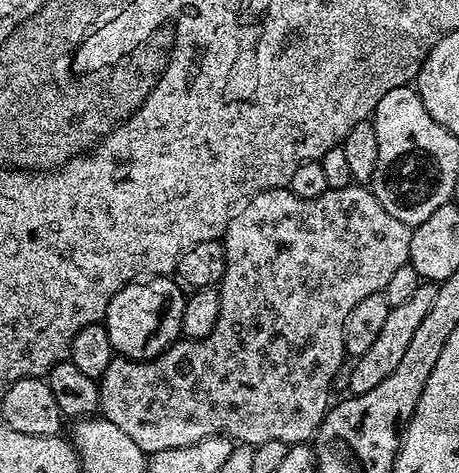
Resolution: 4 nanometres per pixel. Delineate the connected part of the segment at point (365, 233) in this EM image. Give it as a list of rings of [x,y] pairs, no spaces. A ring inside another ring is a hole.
[[[356,182],[348,184],[346,188],[330,188],[328,192],[319,194],[319,198],[299,198],[288,188],[272,188],[245,201],[240,211],[230,220],[223,243],[225,273],[219,281],[219,322],[215,322],[215,330],[211,330],[211,334],[202,340],[178,340],[156,360],[129,360],[125,356],[114,355],[107,370],[99,378],[100,415],[115,422],[115,426],[124,430],[134,440],[135,446],[139,446],[139,450],[147,454],[159,450],[175,450],[179,446],[191,446],[195,442],[203,442],[203,438],[212,436],[228,436],[234,442],[254,446],[263,442],[283,442],[292,446],[312,441],[325,413],[331,407],[329,387],[332,386],[341,363],[346,363],[347,360],[343,346],[343,322],[347,322],[347,314],[351,314],[351,310],[359,302],[363,302],[367,294],[384,292],[395,270],[409,262],[411,228],[410,225],[399,222],[399,218],[387,214],[387,210],[383,210],[379,198],[375,198],[372,190]]]

